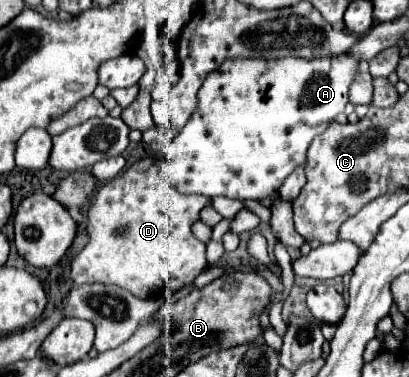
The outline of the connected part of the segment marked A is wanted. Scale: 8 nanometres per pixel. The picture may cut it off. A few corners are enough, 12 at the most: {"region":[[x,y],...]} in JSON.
{"region":[[349,54],[229,58],[163,146],[181,194],[263,200],[349,102]]}

